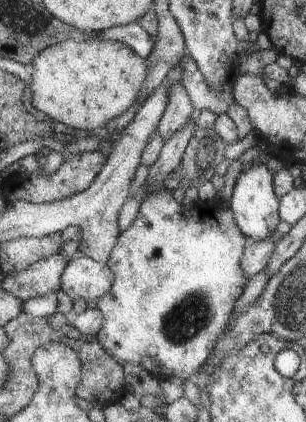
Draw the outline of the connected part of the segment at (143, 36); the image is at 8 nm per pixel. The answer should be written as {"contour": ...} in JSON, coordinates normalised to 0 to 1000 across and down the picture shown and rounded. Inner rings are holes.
{"contour":[[[451,55],[369,62],[320,76],[320,83],[310,83],[304,92],[284,95],[310,92],[399,102],[477,142],[497,128],[507,102],[480,71],[467,69]]]}

